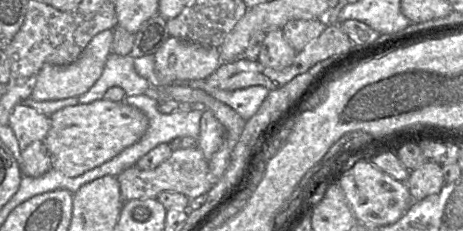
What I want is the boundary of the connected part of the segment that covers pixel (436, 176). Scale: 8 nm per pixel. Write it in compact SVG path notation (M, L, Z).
M427 160L420 167L410 170L406 184L413 200L438 193L445 185L442 165Z

